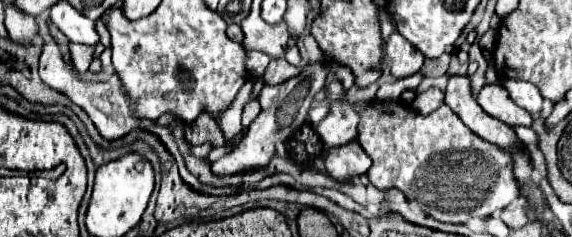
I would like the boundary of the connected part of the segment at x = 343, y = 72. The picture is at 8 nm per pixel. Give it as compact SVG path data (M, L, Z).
M338 65L336 68L336 75L341 80L346 91L353 86L355 77L348 67Z

